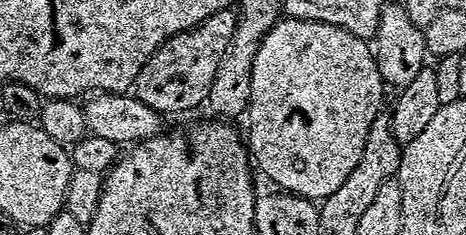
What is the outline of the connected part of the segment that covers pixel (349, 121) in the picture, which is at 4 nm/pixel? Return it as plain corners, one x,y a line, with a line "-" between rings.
281,17
280,21
275,22
266,32
266,36
260,41
258,52
254,56
254,68
252,69
252,79
250,80
250,100
246,111
248,118
248,134
246,130
246,145
250,151
251,161
255,169
260,170
273,182
273,187
289,194
296,194
300,198
310,198
313,200
322,200
330,196
354,172
358,160
362,160
362,148
366,148
366,136
370,136
370,124
382,112
380,106
384,102
384,90
386,84
378,72
378,64
373,47
365,39
354,36
346,32
346,28
338,28
334,24
318,24
314,20
298,20
297,18

